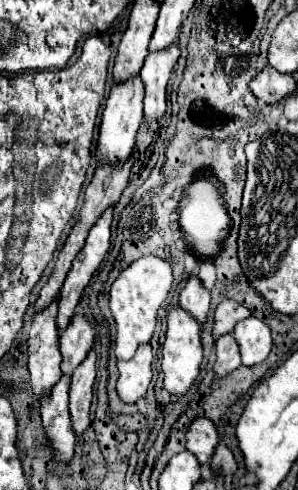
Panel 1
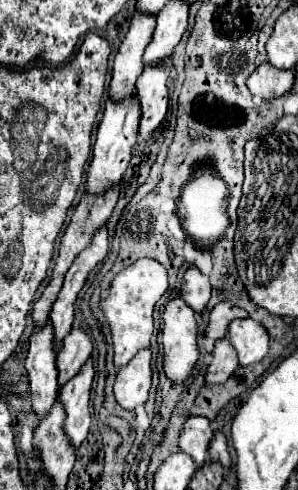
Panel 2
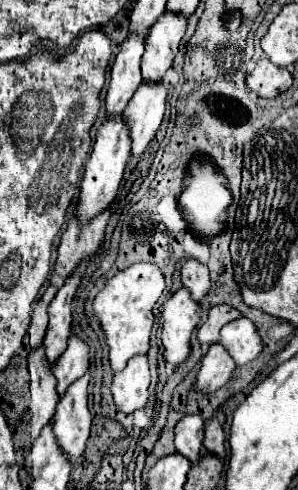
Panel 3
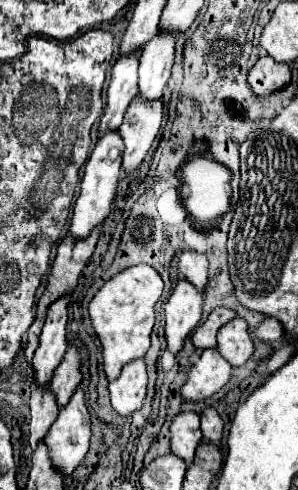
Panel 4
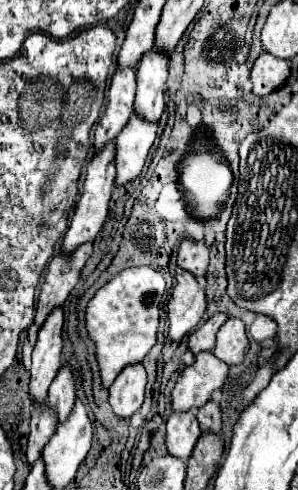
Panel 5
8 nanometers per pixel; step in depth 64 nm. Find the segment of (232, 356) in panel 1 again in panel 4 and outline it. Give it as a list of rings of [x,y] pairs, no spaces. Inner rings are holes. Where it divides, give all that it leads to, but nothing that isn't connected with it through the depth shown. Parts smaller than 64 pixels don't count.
[[[208,348],[200,354],[200,360],[188,370],[188,378],[180,388],[182,402],[200,402],[216,394],[230,380],[232,366],[216,352]]]

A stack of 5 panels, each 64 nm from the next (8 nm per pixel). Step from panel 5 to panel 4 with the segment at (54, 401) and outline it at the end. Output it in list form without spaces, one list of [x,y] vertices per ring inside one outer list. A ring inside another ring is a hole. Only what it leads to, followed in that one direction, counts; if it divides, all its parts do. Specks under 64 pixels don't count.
[[[70,348],[66,352],[64,360],[60,362],[60,366],[56,368],[54,378],[50,382],[50,390],[56,396],[58,408],[64,408],[70,402],[70,398],[76,392],[80,380],[82,380],[82,374],[80,374],[80,356],[78,356],[76,348]]]

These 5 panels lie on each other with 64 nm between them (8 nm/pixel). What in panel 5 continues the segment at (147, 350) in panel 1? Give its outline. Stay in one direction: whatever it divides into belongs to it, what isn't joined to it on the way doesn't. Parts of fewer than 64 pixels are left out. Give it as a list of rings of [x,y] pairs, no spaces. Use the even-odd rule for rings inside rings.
[[[132,364],[120,372],[120,376],[108,388],[110,392],[110,406],[116,416],[130,418],[136,410],[140,410],[144,402],[144,386],[146,386],[146,372],[142,364]]]

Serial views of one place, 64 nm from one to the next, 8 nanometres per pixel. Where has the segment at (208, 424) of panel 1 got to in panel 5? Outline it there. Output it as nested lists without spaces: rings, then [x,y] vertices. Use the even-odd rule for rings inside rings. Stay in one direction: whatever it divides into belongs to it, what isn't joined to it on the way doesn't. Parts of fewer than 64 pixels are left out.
[[[194,412],[170,414],[166,422],[166,448],[170,456],[186,460],[200,438],[200,426]]]

